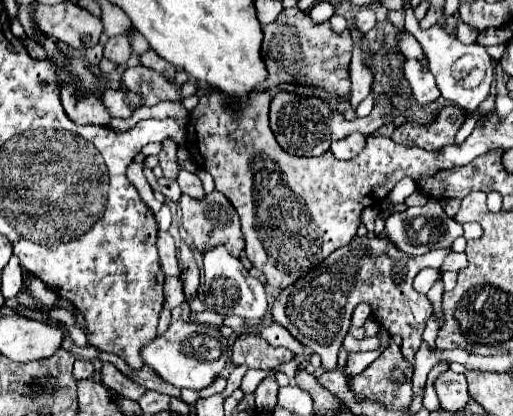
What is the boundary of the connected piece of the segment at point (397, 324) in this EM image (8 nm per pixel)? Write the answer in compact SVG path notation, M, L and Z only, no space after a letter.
M364 235L360 237L360 245L350 243L334 251L308 275L308 279L304 275L292 287L282 291L272 307L274 321L284 325L310 351L318 353L322 357L322 367L328 371L336 369L338 365L336 357L340 341L348 333L350 317L358 303L368 303L372 307L374 319L390 335L402 335L402 339L406 339L406 349L402 349L402 355L408 361L414 359L414 353L422 343L422 331L432 313L432 303L426 295L412 287L412 281L420 269L440 267L448 251L432 251L420 257L408 257L388 241L390 239L384 235Z

